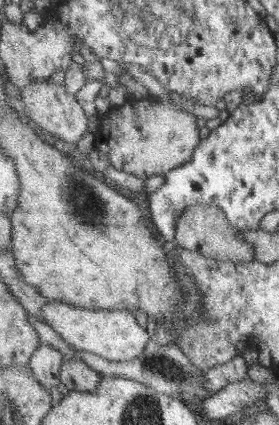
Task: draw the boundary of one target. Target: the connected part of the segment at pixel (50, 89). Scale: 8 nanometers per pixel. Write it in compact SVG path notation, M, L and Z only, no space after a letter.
M34 80L28 86L20 88L20 97L25 106L25 116L48 137L54 136L68 144L78 144L84 134L89 132L86 109L76 95L66 92L64 85L53 84L51 80Z

